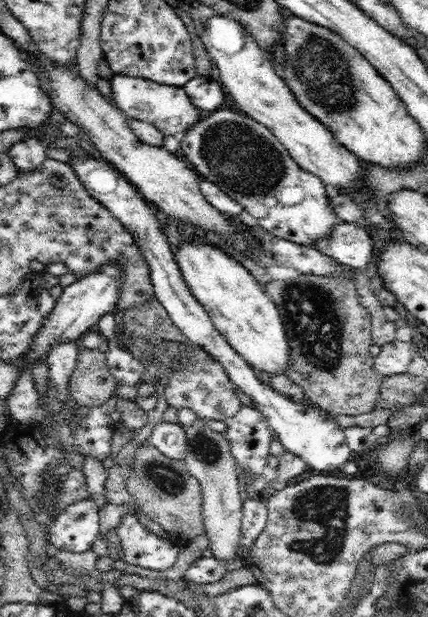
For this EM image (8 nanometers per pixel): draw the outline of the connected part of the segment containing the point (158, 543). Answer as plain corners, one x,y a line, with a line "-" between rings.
136,514
124,515
116,527
122,543
121,560
152,570
164,570
178,558
182,545
152,534
138,521

